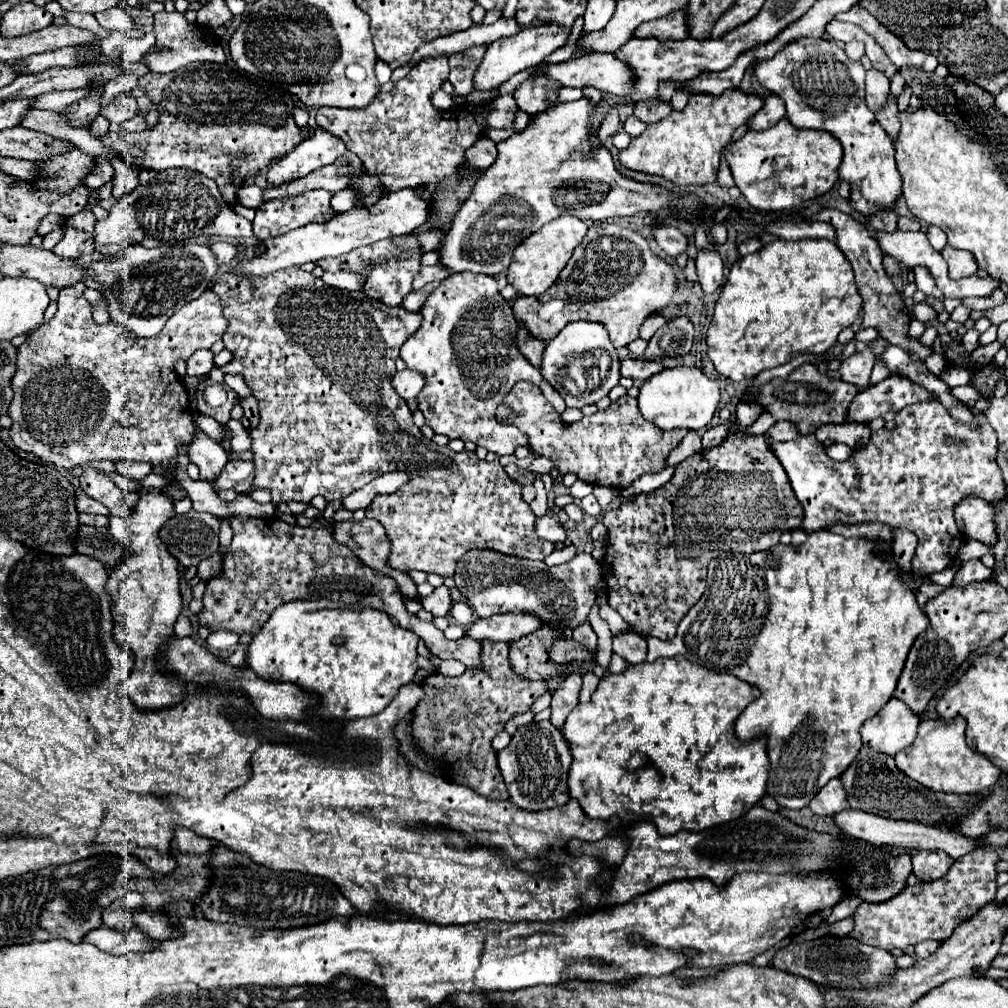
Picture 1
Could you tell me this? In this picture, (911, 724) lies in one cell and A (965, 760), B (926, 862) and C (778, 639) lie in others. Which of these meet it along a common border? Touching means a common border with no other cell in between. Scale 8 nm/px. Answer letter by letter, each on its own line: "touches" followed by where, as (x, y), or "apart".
A: touches (912, 742)
B: apart
C: touches (870, 718)

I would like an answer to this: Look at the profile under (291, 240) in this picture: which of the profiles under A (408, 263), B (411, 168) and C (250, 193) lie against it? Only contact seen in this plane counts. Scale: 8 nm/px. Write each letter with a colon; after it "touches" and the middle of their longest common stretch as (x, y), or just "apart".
A: touches (364, 245)
B: touches (401, 189)
C: apart

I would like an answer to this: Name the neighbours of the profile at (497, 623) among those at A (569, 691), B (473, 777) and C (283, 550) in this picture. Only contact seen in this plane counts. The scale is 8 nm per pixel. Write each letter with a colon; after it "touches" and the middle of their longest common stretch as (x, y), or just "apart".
A: apart
B: touches (494, 641)
C: touches (472, 639)

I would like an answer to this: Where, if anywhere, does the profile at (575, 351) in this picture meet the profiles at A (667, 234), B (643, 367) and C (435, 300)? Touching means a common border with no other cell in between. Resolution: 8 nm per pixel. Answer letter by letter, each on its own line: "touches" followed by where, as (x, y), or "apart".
A: apart
B: touches (619, 368)
C: touches (551, 385)

